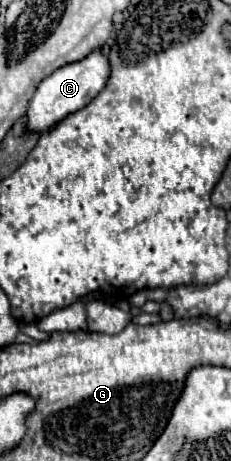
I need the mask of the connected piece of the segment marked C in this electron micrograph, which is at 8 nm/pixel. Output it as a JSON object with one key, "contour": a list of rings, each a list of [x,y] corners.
{"contour":[[[101,49],[91,51],[81,61],[67,63],[67,65],[59,67],[57,71],[53,71],[49,77],[45,77],[39,83],[35,95],[33,95],[31,103],[29,103],[29,109],[27,109],[27,119],[29,119],[27,127],[31,131],[43,133],[49,127],[53,127],[53,123],[59,123],[65,115],[69,115],[73,111],[79,111],[81,107],[85,107],[107,85],[109,73],[111,73],[111,65],[109,65],[107,55]]]}

